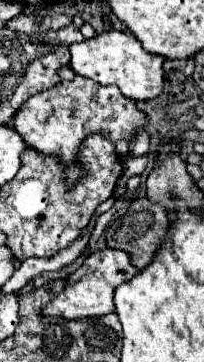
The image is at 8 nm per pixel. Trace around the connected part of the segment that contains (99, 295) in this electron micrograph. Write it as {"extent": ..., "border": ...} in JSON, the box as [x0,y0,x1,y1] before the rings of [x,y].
{"extent":[41,249,139,319],"border":[[[115,249],[95,251],[83,261],[83,265],[75,273],[67,275],[65,289],[41,309],[41,315],[43,317],[59,317],[61,315],[65,319],[85,319],[85,317],[107,315],[109,311],[115,311],[113,289],[117,285],[129,281],[135,273],[139,273],[139,271],[133,269],[127,253],[121,253]]]}

